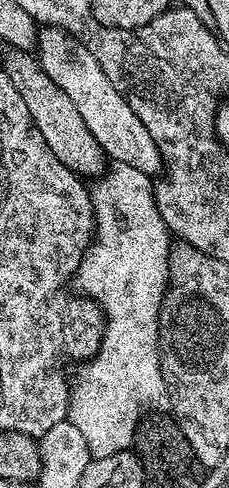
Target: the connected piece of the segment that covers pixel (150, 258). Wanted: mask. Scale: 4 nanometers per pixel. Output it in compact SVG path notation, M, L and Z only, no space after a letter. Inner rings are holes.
M127 163L110 164L92 182L89 198L93 204L95 236L77 268L75 289L80 296L91 298L103 311L105 334L101 340L101 350L84 362L77 374L72 374L67 420L79 427L83 439L87 439L89 456L94 458L126 452L134 444L137 435L137 414L146 406L162 405L159 315L165 301L165 288L171 283L171 234L155 203L154 178L143 171L135 171L135 167L127 167Z

